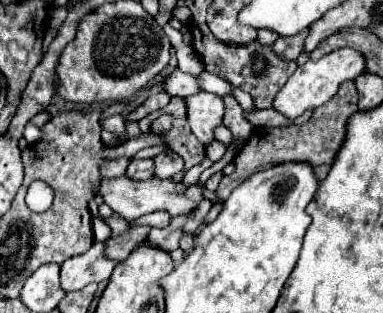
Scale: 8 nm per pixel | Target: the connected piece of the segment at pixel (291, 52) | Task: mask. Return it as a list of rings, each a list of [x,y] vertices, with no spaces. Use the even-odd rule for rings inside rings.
[[[307,29],[301,31],[299,35],[291,35],[291,37],[279,37],[275,43],[273,43],[273,49],[279,57],[285,57],[285,59],[297,59],[299,53],[303,51],[303,43],[307,39]]]

